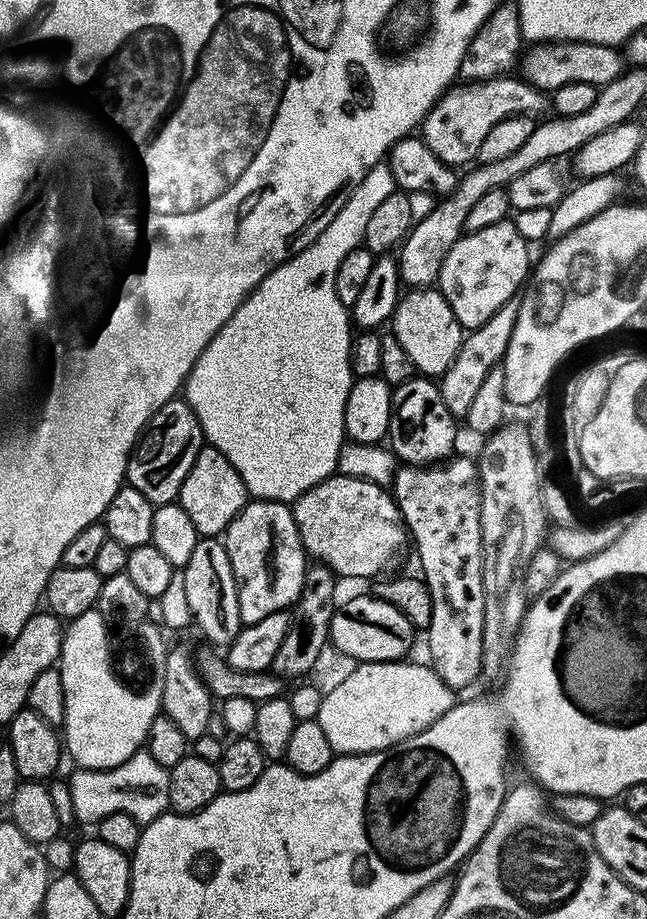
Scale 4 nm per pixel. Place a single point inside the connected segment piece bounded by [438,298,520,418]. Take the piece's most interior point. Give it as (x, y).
(483, 348)

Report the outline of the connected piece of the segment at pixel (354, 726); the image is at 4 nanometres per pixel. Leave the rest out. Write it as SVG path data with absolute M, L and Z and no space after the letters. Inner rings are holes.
M357 663L345 680L324 692L324 701L315 719L330 741L333 753L357 756L389 748L426 730L451 710L453 689L445 686L435 668L427 663L408 663Z

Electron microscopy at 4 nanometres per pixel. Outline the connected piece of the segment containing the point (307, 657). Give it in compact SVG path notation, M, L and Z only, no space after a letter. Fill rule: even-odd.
M312 562L304 569L304 589L296 599L296 603L290 612L288 633L278 646L278 654L274 654L271 671L288 682L296 682L304 676L320 660L324 647L329 647L328 627L332 621L334 603L332 595L336 592L338 577L328 567L319 562ZM300 676L300 677L299 677ZM292 680L292 681L291 681Z

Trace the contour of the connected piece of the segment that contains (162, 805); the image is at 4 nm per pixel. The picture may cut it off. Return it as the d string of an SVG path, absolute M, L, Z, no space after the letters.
M147 749L135 752L126 762L118 767L106 769L75 769L71 778L68 778L70 796L73 799L73 807L76 819L79 823L90 825L99 823L102 817L108 817L112 813L124 812L130 814L141 826L154 821L166 812L169 800L169 771L160 767L158 762L151 758Z

